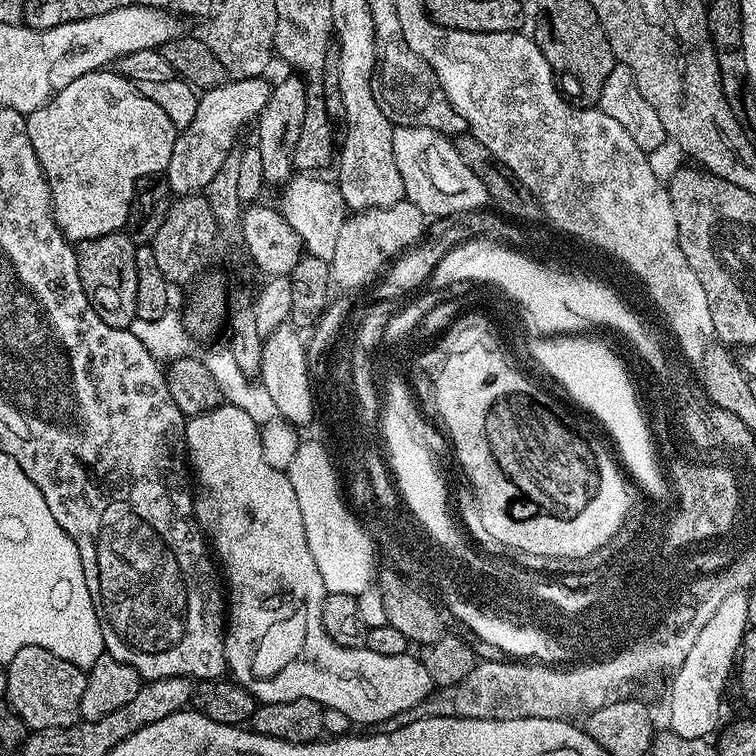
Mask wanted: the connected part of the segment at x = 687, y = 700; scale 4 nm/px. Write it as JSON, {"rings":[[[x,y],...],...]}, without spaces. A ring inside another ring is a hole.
{"rings":[[[729,591],[725,600],[717,603],[714,614],[702,630],[694,638],[694,646],[690,646],[690,654],[686,654],[686,662],[671,673],[672,689],[668,692],[668,724],[674,734],[682,738],[698,738],[703,740],[711,737],[711,732],[717,731],[716,723],[720,720],[720,703],[724,700],[724,687],[728,684],[728,675],[733,675],[738,653],[744,643],[744,633],[749,631],[748,623],[748,593],[747,591]]]}

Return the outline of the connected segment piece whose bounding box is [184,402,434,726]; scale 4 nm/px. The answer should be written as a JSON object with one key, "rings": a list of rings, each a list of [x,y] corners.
{"rings":[[[225,402],[219,408],[191,417],[184,425],[186,459],[198,485],[194,492],[196,522],[210,541],[226,581],[224,653],[228,672],[260,704],[313,700],[329,713],[345,716],[352,724],[382,726],[394,714],[410,710],[412,704],[422,702],[434,691],[430,674],[415,655],[387,656],[374,654],[363,646],[338,646],[326,634],[322,626],[322,601],[326,593],[322,574],[318,574],[310,546],[306,546],[302,510],[298,510],[289,473],[266,462],[260,431],[261,425],[245,410]]]}

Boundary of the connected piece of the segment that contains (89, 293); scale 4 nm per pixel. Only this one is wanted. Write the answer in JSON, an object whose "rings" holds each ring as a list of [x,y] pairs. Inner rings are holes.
{"rings":[[[127,231],[111,232],[102,234],[98,238],[79,241],[75,245],[76,265],[78,266],[78,278],[82,282],[82,290],[86,298],[92,304],[92,309],[111,328],[128,330],[131,323],[136,319],[136,295],[138,294],[138,270],[136,269],[136,249]]]}

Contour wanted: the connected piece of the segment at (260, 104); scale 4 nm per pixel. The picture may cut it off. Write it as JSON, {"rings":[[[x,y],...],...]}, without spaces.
{"rings":[[[255,76],[245,80],[229,79],[227,84],[199,93],[198,111],[190,126],[179,129],[174,142],[174,154],[166,169],[166,179],[173,193],[200,194],[221,169],[226,156],[237,147],[236,139],[244,127],[251,125],[266,106],[272,84],[267,79]]]}

